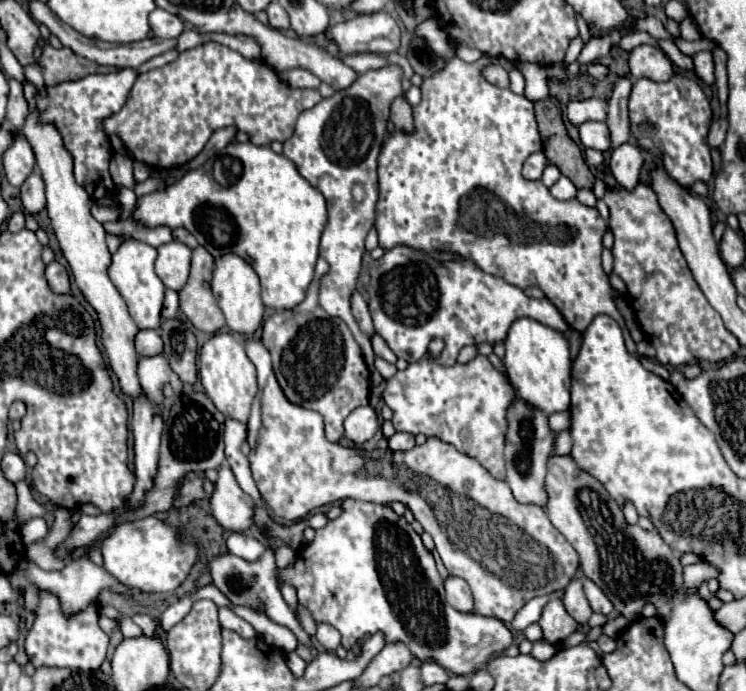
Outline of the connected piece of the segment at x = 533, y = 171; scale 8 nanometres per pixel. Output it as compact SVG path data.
M534 152L534 154L524 162L522 176L524 176L526 180L540 180L544 166L546 166L544 154L542 154L542 152Z

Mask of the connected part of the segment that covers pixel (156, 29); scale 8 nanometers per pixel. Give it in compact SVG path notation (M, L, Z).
M156 8L150 14L150 28L156 38L178 38L184 30L184 24L178 16L172 16L170 12L164 12L162 8Z

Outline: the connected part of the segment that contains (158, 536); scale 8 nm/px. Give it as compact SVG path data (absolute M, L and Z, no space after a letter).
M156 516L118 524L102 542L100 550L104 568L122 584L138 588L140 592L174 592L198 560L198 548L188 540L180 540L174 528Z

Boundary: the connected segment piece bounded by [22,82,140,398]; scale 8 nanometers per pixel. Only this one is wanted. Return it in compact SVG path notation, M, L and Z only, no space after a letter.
M24 82L24 92L30 102L30 116L22 128L24 136L28 136L28 142L32 144L32 150L36 154L38 168L42 172L44 184L46 184L46 210L52 220L52 228L56 232L56 238L60 242L60 248L64 252L64 258L68 260L74 280L86 300L94 306L98 312L100 324L102 324L102 342L108 352L110 366L114 374L120 380L120 388L124 394L130 394L132 398L140 396L140 384L136 376L136 360L138 354L134 350L134 336L138 332L138 326L134 324L132 316L128 314L126 302L108 278L108 266L110 266L110 252L106 248L106 232L100 222L96 222L90 214L90 206L94 204L92 198L72 180L72 156L64 152L64 144L60 144L60 134L52 124L36 124L36 88L32 82Z

